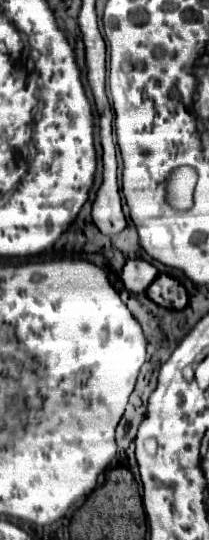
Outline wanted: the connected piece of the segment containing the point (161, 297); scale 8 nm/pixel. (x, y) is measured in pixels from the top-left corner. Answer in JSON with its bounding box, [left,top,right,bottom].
[146,273,188,309]

